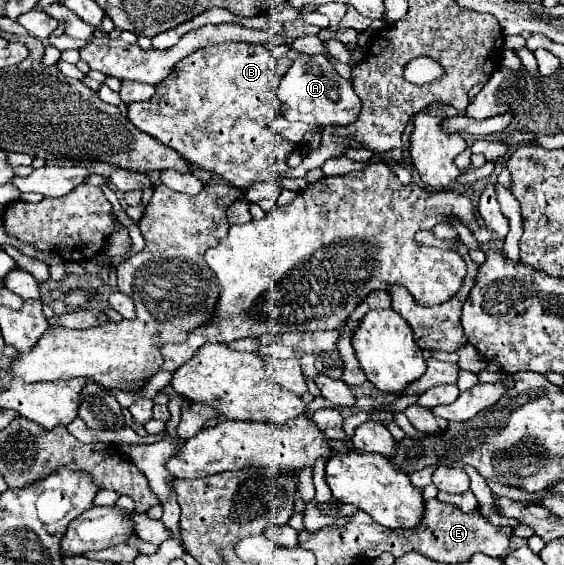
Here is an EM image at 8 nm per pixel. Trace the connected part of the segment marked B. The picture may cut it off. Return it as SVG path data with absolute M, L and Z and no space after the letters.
M224 42L206 46L178 62L174 72L156 86L156 92L150 100L128 104L128 118L142 132L174 148L190 164L218 174L236 188L248 188L258 180L274 180L278 174L288 170L286 156L296 150L294 144L280 138L268 126L282 112L276 88L288 66L288 58L274 58L272 52L262 44Z

